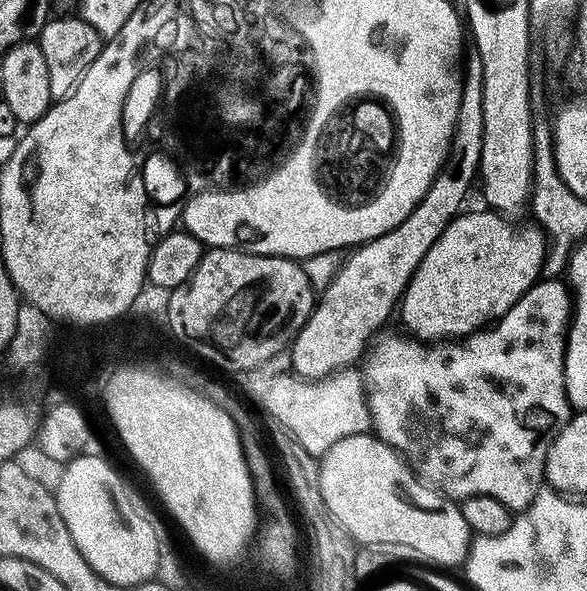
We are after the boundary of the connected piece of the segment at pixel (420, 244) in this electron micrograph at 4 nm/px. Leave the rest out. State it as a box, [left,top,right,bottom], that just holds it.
[290,48,485,380]

